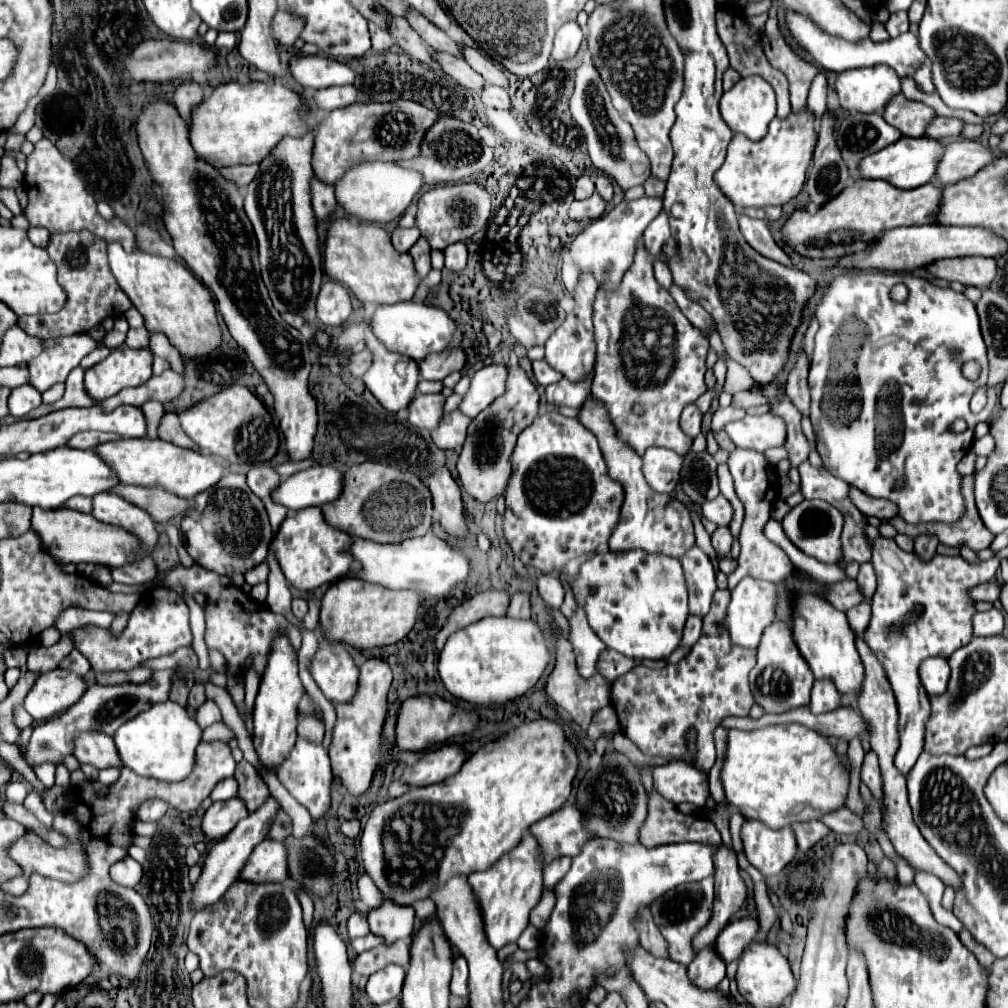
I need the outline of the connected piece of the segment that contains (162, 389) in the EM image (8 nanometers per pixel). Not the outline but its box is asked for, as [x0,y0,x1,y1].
[103,369,183,409]

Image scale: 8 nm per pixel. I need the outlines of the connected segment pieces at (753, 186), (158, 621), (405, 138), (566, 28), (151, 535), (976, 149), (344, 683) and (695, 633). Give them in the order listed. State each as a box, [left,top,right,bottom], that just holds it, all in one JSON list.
[[715,111,815,207],[69,585,191,671],[313,99,439,185],[551,21,583,61],[91,493,159,553],[935,139,997,185],[309,637,357,701],[681,615,701,647]]

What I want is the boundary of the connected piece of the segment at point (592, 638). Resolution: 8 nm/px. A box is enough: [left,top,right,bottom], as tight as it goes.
[567,605,607,679]

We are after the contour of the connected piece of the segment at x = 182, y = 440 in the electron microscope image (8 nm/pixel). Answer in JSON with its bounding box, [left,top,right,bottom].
[157,409,199,449]

